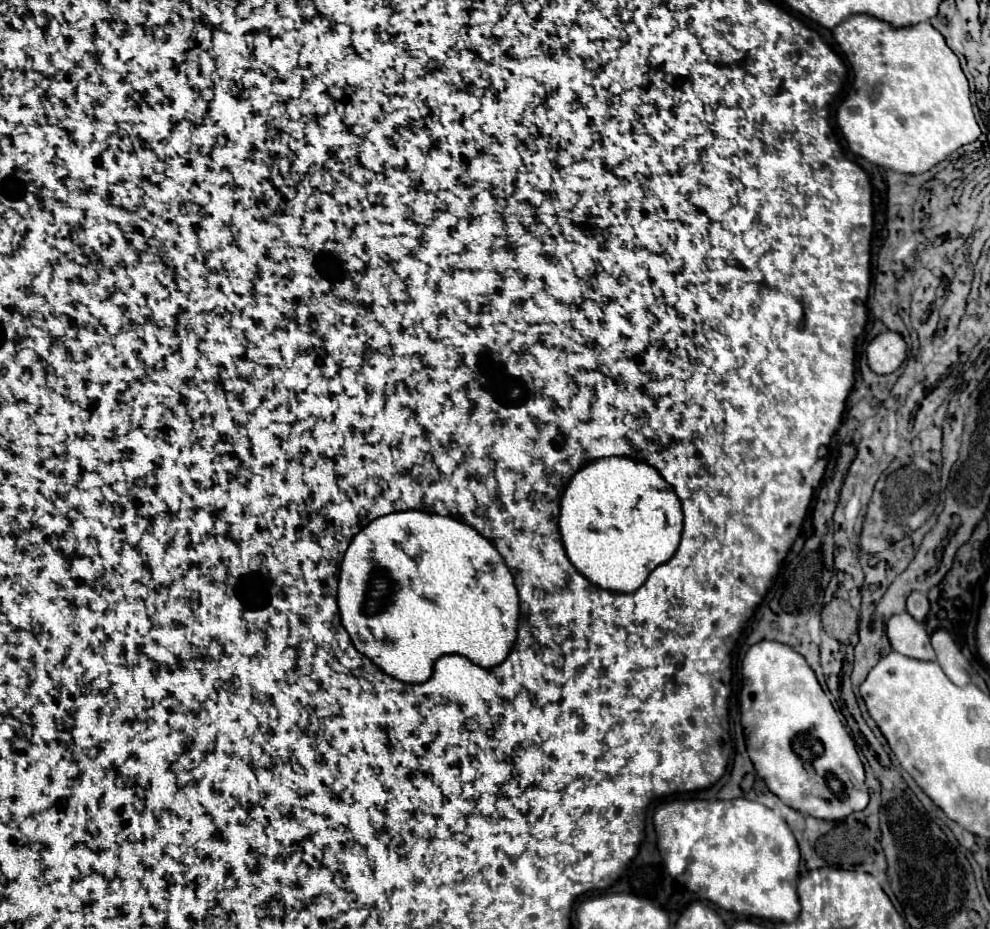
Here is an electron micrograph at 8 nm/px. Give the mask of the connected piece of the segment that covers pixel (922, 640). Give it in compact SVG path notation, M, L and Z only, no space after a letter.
M909 613L893 615L887 621L887 637L891 641L893 651L913 657L913 659L935 659L935 651L929 643L929 635L923 623L915 621Z

